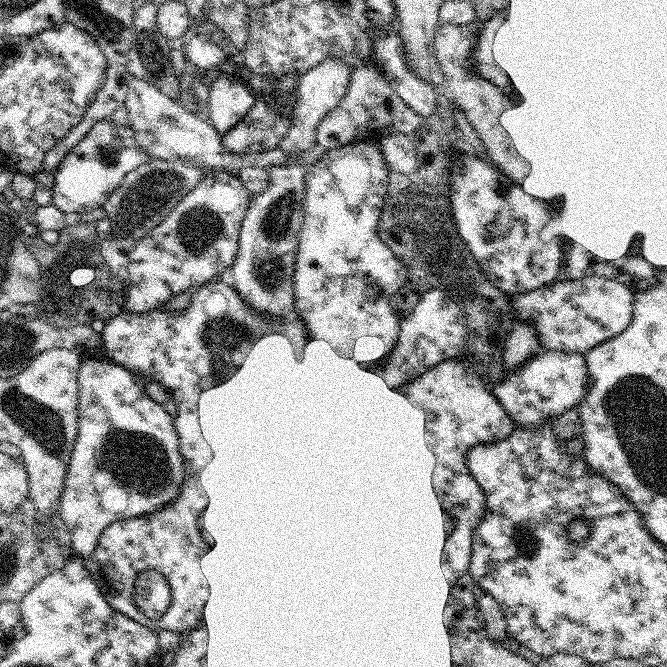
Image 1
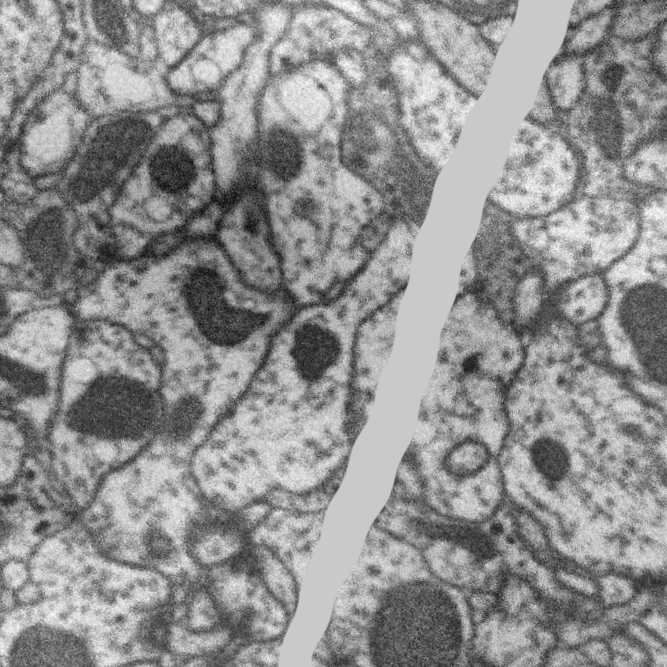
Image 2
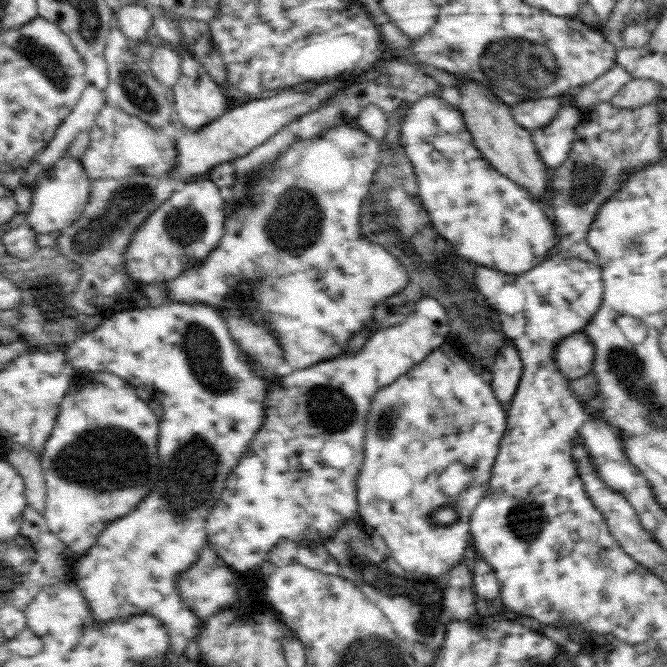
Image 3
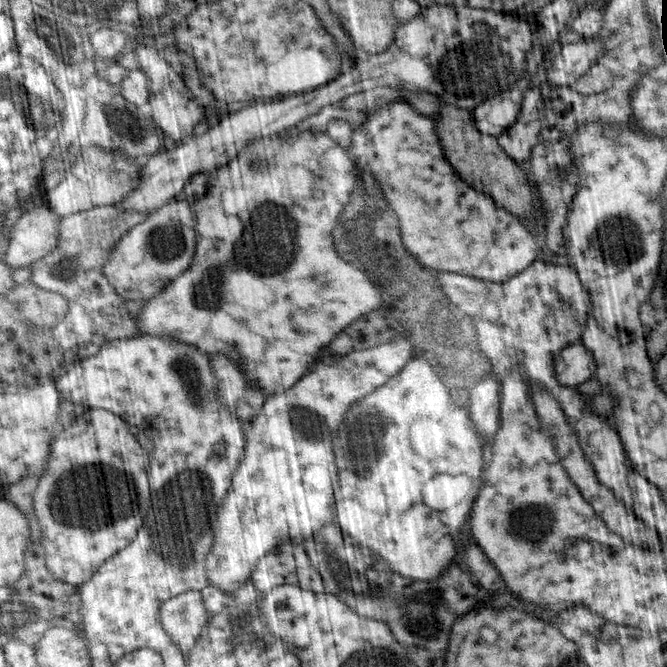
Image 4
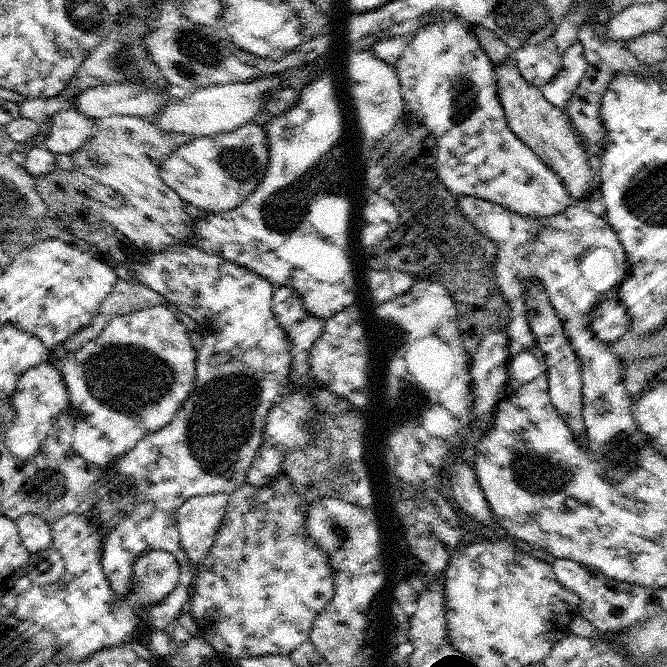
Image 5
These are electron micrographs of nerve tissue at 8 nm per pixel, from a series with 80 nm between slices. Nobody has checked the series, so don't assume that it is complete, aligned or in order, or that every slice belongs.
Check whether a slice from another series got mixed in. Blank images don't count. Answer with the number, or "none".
none

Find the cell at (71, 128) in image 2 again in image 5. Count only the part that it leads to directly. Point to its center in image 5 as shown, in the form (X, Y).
(72, 127)

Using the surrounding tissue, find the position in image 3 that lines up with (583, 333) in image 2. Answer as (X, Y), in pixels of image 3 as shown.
(565, 392)

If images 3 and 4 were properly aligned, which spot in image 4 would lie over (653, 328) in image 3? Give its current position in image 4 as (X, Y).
(643, 332)

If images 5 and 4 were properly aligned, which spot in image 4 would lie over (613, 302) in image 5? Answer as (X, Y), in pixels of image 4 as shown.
(582, 347)

